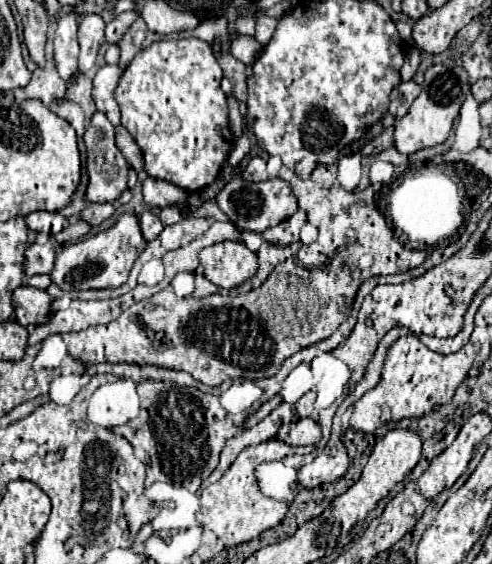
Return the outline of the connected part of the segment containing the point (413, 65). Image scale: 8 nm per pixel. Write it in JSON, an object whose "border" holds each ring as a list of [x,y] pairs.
{"border":[[[411,48],[405,55],[404,64],[400,70],[402,81],[410,81],[415,75],[421,61],[421,52]]]}

